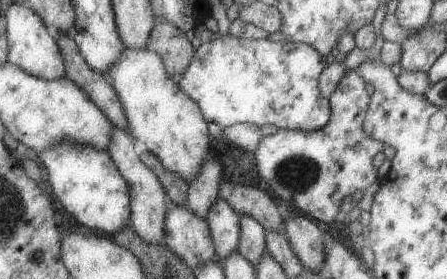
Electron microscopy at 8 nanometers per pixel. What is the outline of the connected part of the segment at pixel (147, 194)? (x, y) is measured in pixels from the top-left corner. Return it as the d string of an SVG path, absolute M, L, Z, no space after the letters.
M112 126L110 129L110 142L105 150L110 160L114 163L116 170L120 173L126 183L129 196L129 223L131 229L139 239L146 244L163 243L163 220L165 209L169 205L167 196L162 185L158 182L156 175L140 161L134 153L135 140L124 130Z

